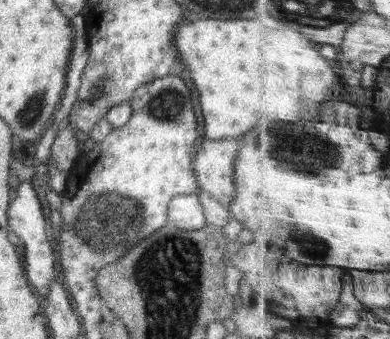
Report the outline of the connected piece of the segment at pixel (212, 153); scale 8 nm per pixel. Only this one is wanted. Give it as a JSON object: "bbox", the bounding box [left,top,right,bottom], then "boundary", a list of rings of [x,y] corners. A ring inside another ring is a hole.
{"bbox":[193,138,238,208],"boundary":[[[205,138],[193,157],[193,170],[200,189],[209,193],[227,208],[236,195],[234,159],[238,155],[238,141]]]}

